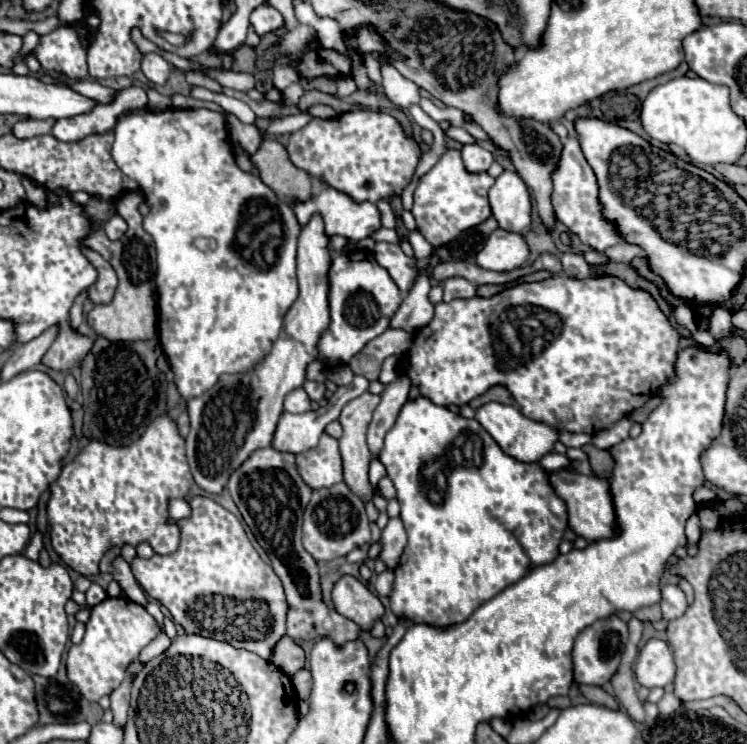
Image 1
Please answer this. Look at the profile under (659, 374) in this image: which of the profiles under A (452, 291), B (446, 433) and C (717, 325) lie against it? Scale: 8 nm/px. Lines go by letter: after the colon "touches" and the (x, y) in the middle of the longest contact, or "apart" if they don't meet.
A: touches (457, 298)
B: touches (433, 401)
C: apart

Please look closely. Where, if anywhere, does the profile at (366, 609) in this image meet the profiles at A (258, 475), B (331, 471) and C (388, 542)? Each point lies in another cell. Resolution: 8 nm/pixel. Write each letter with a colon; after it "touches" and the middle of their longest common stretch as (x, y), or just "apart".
A: touches (348, 618)
B: apart
C: apart

